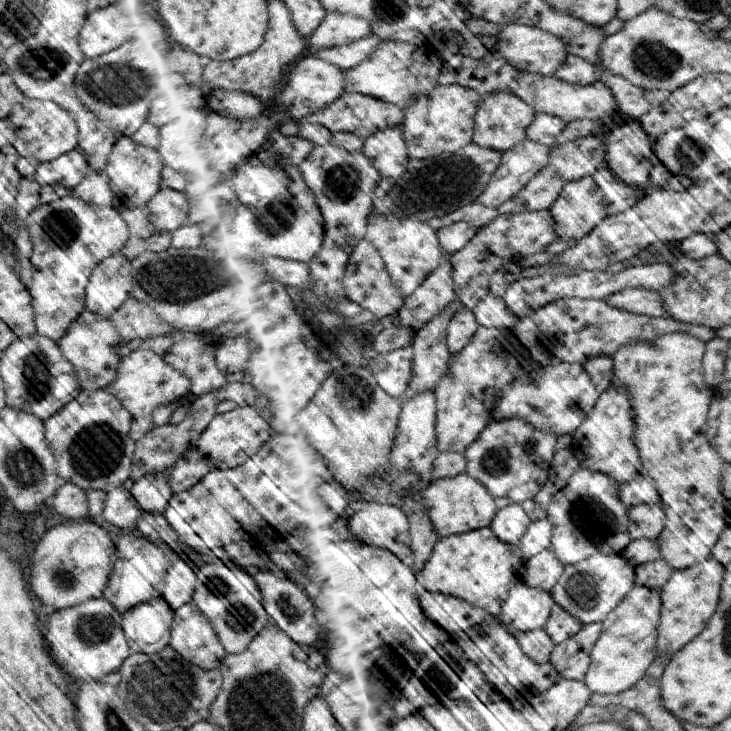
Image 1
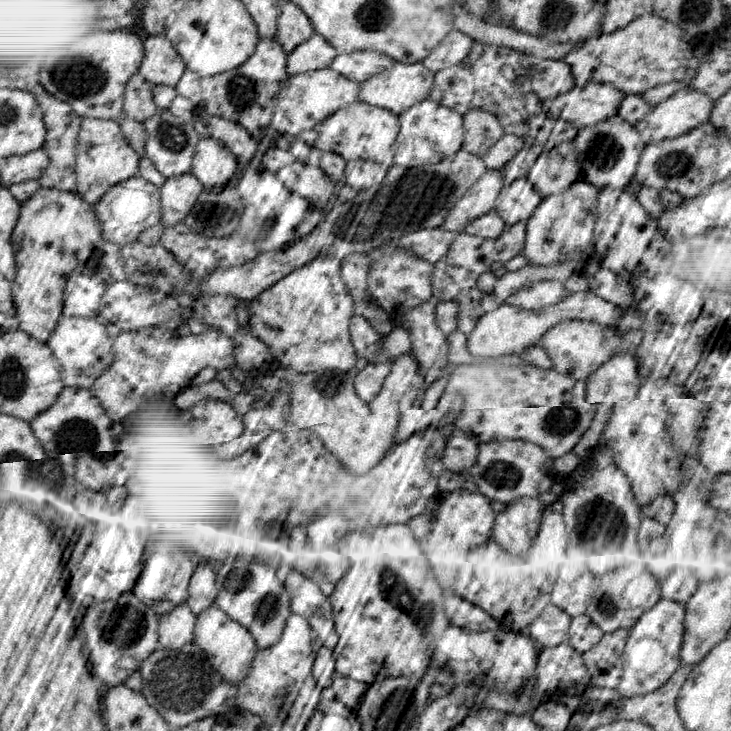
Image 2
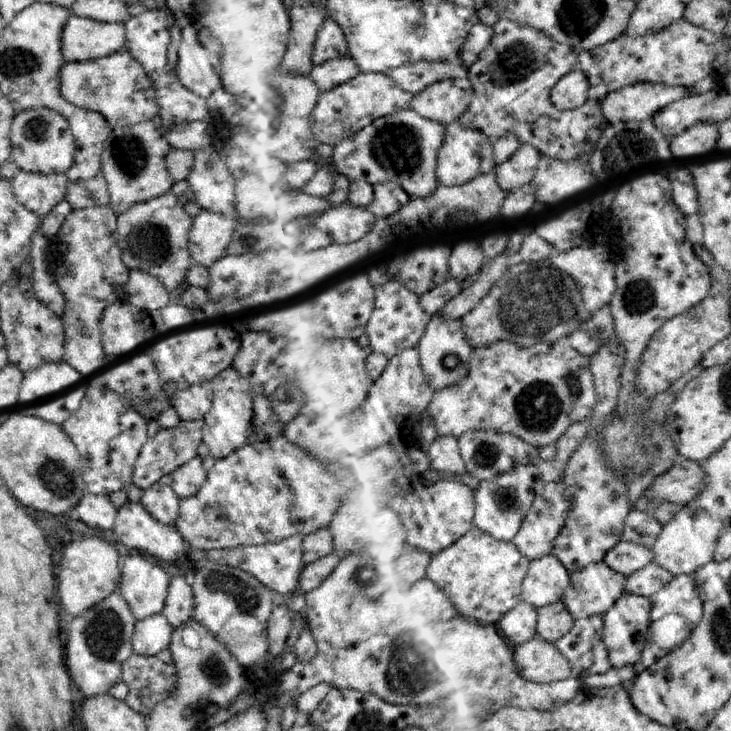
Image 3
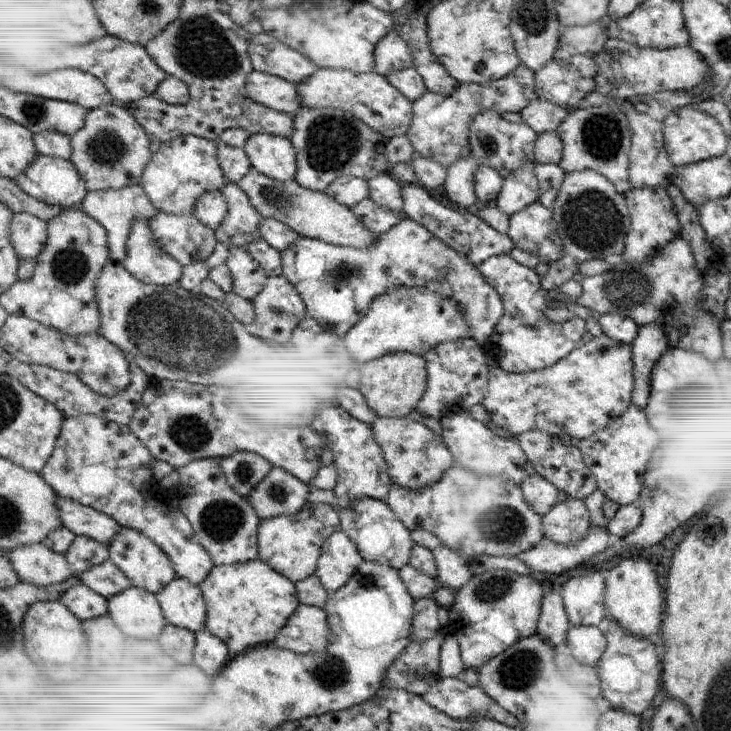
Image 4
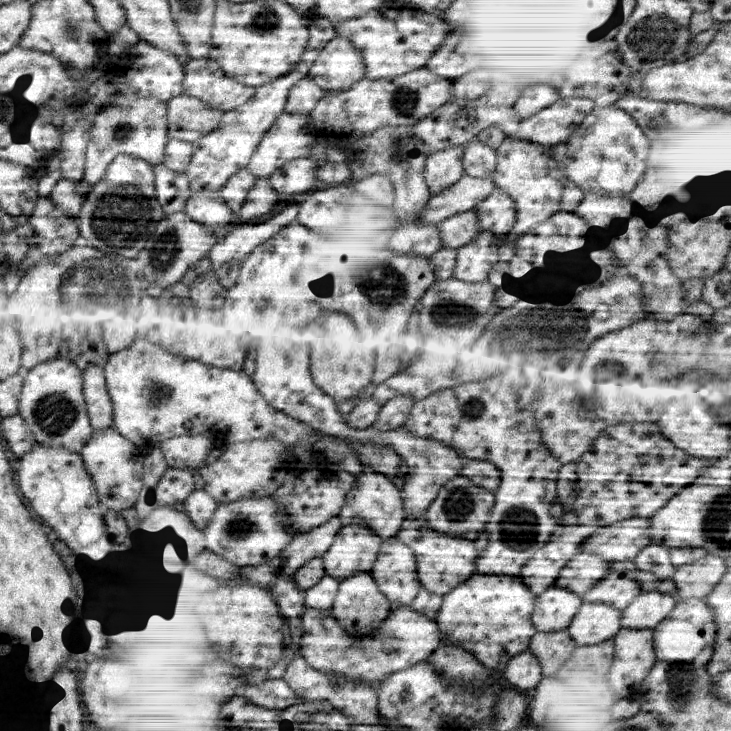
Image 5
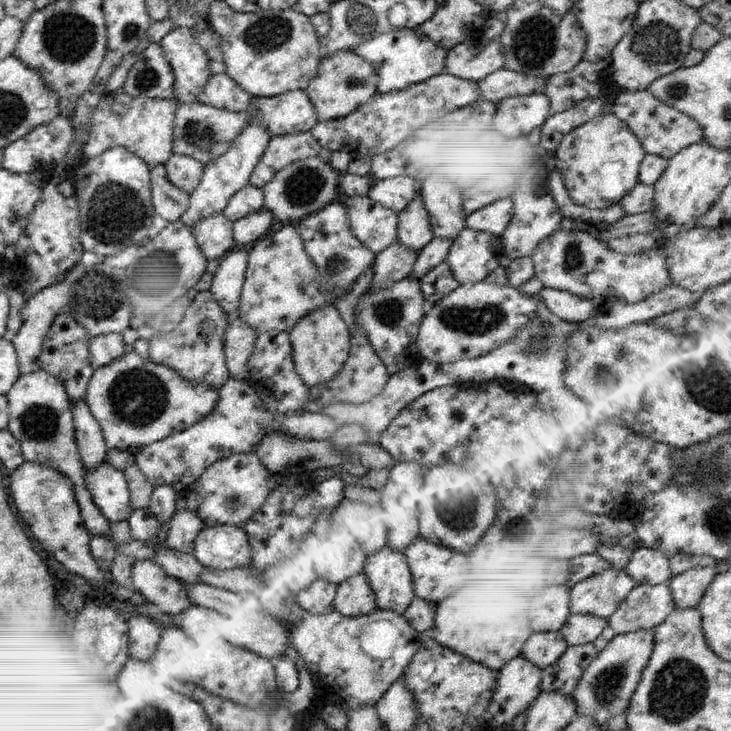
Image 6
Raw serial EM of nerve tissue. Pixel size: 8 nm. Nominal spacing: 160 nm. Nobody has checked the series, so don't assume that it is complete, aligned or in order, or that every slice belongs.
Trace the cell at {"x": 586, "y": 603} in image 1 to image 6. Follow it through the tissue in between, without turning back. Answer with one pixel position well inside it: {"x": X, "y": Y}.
{"x": 580, "y": 629}

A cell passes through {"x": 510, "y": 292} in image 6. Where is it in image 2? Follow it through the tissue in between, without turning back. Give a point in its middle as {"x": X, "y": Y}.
{"x": 399, "y": 281}

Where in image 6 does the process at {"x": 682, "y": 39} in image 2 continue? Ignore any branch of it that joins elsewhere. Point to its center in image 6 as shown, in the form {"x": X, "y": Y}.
{"x": 590, "y": 81}

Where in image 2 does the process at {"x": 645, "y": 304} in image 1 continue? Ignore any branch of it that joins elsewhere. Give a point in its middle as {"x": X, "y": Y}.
{"x": 507, "y": 332}

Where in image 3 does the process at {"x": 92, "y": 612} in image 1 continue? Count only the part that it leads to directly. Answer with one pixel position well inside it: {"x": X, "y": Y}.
{"x": 98, "y": 641}

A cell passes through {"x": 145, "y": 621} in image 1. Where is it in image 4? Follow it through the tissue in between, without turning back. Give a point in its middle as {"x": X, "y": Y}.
{"x": 587, "y": 645}

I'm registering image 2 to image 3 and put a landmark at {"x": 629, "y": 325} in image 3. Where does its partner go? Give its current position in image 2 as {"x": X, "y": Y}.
{"x": 614, "y": 349}

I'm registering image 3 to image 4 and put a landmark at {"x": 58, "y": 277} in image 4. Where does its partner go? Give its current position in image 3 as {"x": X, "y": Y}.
{"x": 662, "y": 250}

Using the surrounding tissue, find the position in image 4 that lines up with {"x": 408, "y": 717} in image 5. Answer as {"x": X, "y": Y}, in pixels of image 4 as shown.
{"x": 330, "y": 716}

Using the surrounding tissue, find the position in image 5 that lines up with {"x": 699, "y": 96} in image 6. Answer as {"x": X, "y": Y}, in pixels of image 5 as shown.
{"x": 697, "y": 91}

